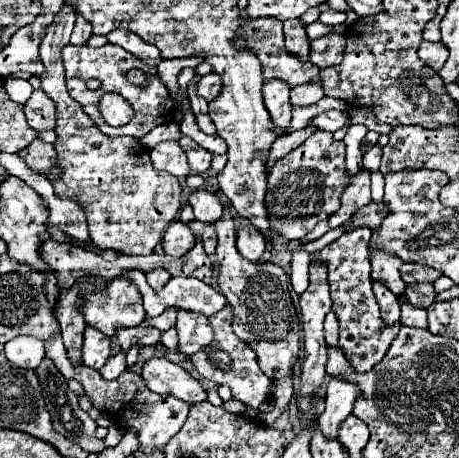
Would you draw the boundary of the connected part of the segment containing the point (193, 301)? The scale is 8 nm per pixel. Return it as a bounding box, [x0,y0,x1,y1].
[120,270,226,316]

